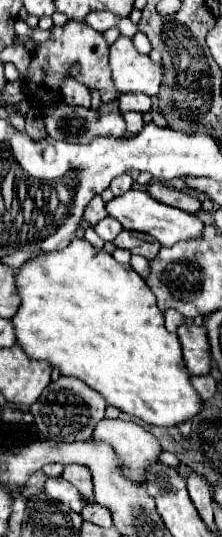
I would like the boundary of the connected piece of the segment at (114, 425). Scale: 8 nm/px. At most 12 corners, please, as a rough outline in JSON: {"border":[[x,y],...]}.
{"border":[[104,418],[92,438],[112,448],[134,480],[158,462],[160,442],[134,422]]}

